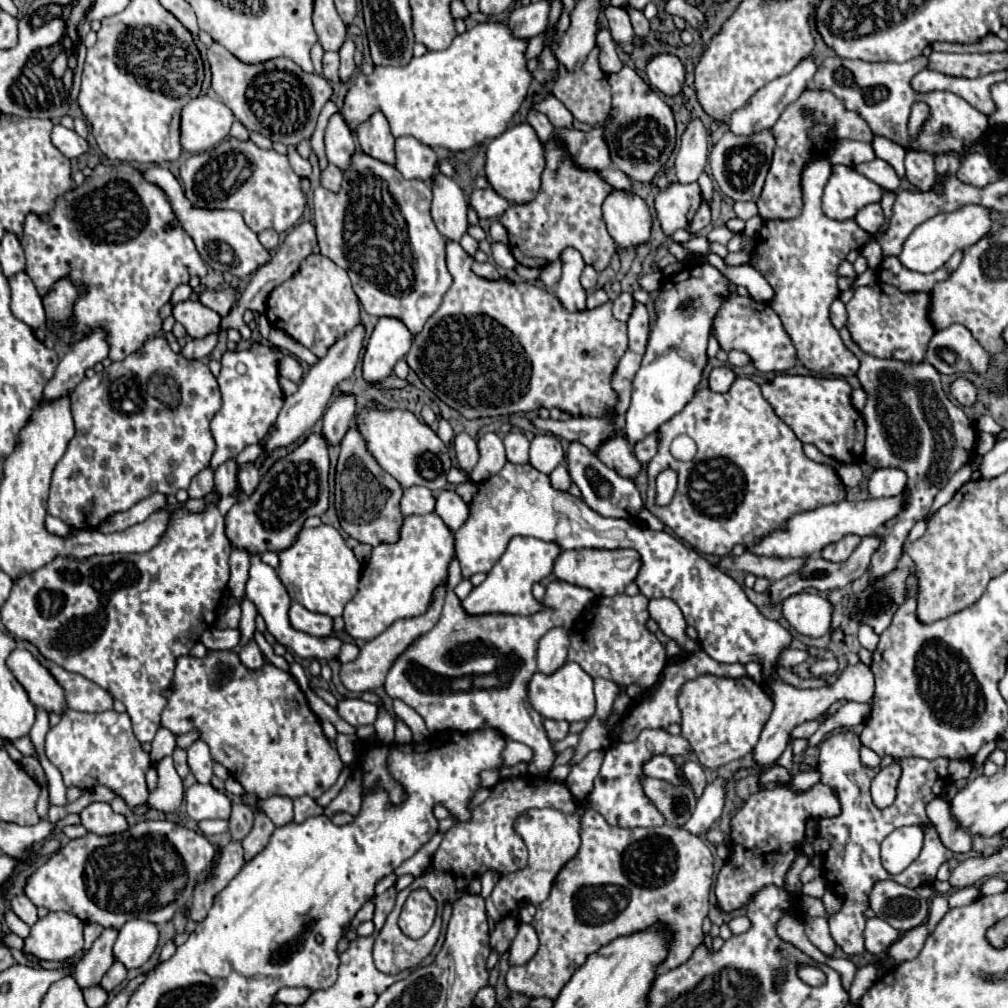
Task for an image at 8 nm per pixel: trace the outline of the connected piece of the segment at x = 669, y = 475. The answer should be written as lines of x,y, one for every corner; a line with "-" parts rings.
663,469
659,475
657,475
657,505
665,507
671,503
673,495
675,495
675,489
677,489
677,473
673,469

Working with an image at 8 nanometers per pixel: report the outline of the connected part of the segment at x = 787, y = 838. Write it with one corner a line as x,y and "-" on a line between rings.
783,783
775,789
759,789
753,793
731,817
729,837
731,851
729,859
721,867
715,879
717,907
725,913
733,913
747,903
765,887
785,887
787,873
793,867
795,853
803,845
805,825
809,819
825,819
841,815
841,805
835,789
817,783
807,791
795,791
791,785

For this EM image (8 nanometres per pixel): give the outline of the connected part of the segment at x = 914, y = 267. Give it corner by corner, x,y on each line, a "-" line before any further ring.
961,207
955,213
939,213
939,215
931,217
931,219
927,219
927,223
919,225
905,239
903,249
897,255
897,259
909,271
933,273
935,269
943,267
947,263
947,259
957,249
965,249
965,247
977,243
989,231
989,227
991,227
991,219
989,219
989,211
985,207

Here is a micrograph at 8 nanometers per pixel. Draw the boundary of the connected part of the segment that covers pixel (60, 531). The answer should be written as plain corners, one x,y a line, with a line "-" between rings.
47,515
47,517
45,517
45,529
47,529
51,535
57,535
57,537
69,537
69,535
79,533
79,529
69,527
65,521
61,521
61,519
53,517
53,515

